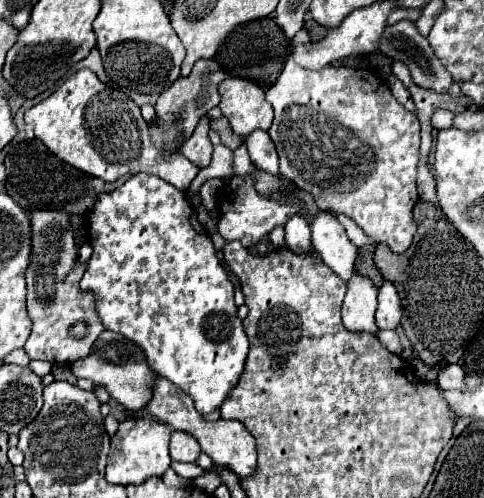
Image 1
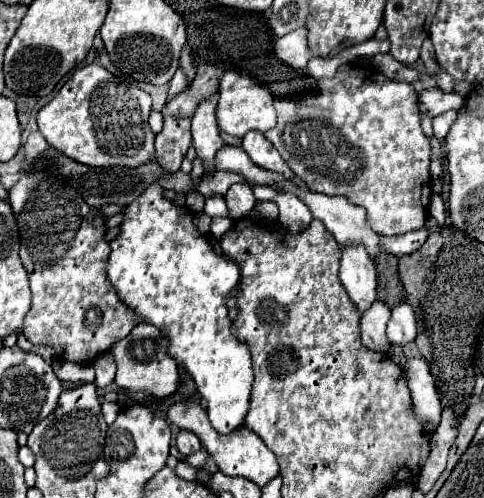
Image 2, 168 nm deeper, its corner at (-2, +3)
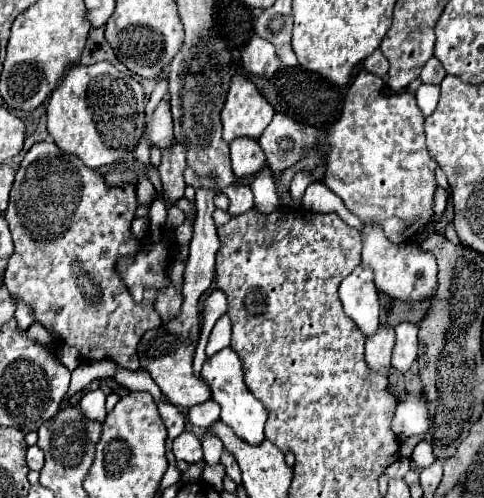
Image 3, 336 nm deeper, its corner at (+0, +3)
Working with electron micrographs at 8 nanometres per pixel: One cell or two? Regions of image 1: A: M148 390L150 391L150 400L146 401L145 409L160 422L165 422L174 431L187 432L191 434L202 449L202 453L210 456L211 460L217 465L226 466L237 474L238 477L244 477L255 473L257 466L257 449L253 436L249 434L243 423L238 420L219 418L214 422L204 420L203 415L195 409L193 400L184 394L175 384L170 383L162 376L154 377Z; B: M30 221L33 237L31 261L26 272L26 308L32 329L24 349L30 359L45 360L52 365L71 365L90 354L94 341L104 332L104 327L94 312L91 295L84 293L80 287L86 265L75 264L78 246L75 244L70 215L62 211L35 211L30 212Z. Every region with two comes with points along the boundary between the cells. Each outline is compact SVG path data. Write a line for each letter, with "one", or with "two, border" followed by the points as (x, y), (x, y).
A: one
B: one

